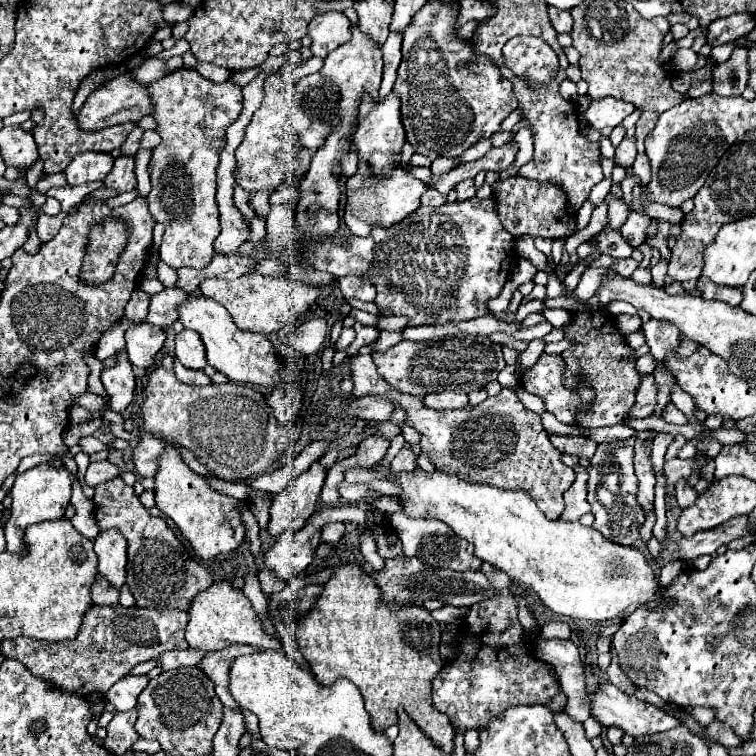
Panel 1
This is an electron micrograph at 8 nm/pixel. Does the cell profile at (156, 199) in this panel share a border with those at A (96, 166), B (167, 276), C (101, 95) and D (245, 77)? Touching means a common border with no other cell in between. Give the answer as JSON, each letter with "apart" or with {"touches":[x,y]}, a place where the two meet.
{"A":"apart","B":{"touches":[168,265]},"C":{"touches":[150,99]},"D":{"touches":[235,82]}}

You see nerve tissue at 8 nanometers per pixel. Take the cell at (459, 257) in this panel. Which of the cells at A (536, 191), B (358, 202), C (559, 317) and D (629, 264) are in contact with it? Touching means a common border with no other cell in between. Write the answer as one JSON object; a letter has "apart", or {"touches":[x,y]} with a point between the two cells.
{"A":{"touches":[502,225]},"B":{"touches":[385,227]},"C":"apart","D":"apart"}

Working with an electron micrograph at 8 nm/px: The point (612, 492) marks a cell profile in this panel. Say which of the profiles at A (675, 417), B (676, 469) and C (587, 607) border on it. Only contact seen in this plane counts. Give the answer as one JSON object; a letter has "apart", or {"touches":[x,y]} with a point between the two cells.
{"A":"apart","B":"apart","C":{"touches":[608,538]}}

